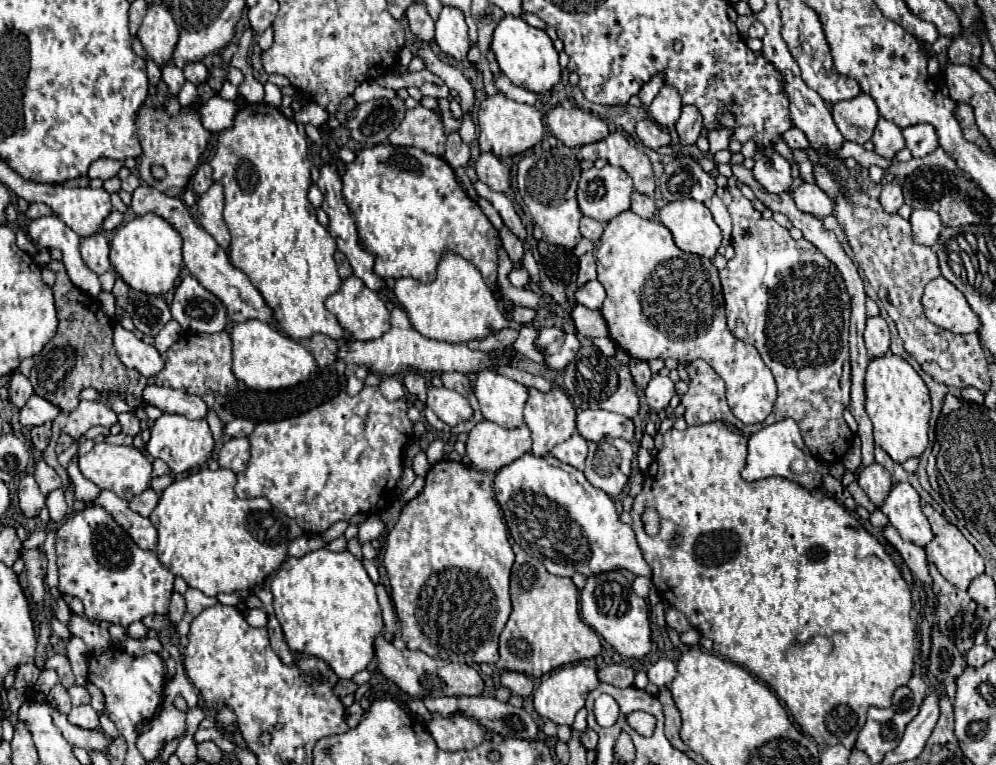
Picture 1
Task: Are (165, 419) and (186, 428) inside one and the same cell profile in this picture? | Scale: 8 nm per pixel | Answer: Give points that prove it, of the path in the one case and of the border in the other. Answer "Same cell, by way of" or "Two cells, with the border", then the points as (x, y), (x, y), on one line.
Same cell, by way of (175, 420)

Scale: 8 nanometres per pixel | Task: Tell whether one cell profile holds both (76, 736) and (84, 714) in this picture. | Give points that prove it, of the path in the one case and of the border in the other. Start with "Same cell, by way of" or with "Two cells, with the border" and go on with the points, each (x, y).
Two cells, with the border (67, 715), (68, 721), (72, 725), (76, 725), (76, 727), (81, 727), (87, 730), (98, 729)

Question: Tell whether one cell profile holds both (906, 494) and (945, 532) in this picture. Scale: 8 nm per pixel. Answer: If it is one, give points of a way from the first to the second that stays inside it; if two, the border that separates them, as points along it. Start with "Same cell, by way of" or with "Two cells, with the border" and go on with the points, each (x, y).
Two cells, with the border (922, 506), (922, 511), (924, 512), (924, 515), (928, 518), (933, 533), (933, 539), (925, 547)

